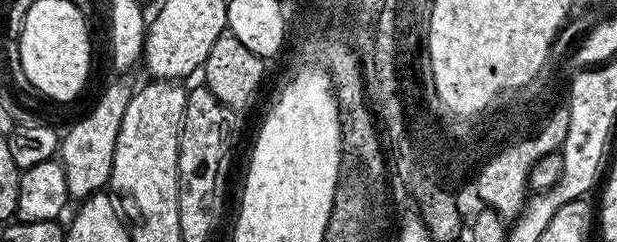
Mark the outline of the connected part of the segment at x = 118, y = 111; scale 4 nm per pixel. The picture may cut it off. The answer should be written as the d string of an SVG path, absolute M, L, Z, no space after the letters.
M116 82L104 90L104 95L96 102L96 107L85 116L81 122L76 122L68 130L68 135L63 135L58 146L58 161L64 165L66 172L66 188L69 199L87 200L93 194L99 194L109 185L112 177L112 165L114 164L114 148L118 140L118 128L122 128L122 116L126 112L126 104L131 100L133 91L127 90L122 83Z

